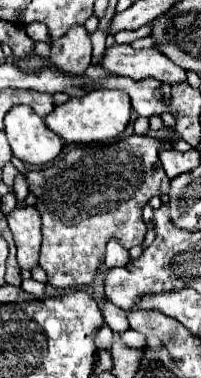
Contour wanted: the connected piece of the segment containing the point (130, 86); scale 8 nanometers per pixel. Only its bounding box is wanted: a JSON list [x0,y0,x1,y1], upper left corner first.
[88,76,172,118]

